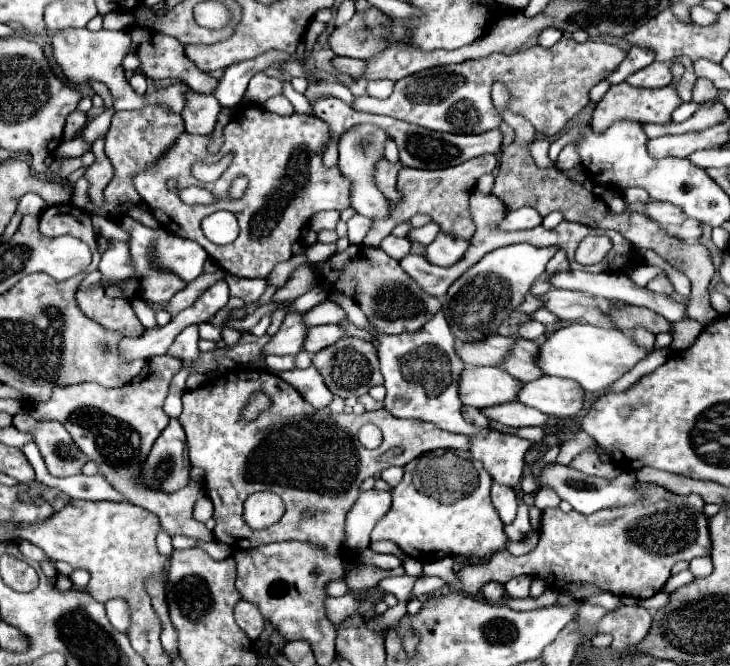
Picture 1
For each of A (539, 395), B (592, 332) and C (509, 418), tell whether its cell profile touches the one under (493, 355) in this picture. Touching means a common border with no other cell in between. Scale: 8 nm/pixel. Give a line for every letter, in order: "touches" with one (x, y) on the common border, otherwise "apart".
A: apart
B: apart
C: apart

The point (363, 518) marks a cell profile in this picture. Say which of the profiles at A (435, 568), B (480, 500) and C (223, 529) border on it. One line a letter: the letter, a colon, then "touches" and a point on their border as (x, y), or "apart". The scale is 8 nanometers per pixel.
A: apart
B: touches (381, 517)
C: touches (344, 523)

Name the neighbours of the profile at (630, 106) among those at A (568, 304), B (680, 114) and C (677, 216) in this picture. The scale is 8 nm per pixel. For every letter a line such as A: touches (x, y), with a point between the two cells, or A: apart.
A: apart
B: touches (672, 111)
C: apart

